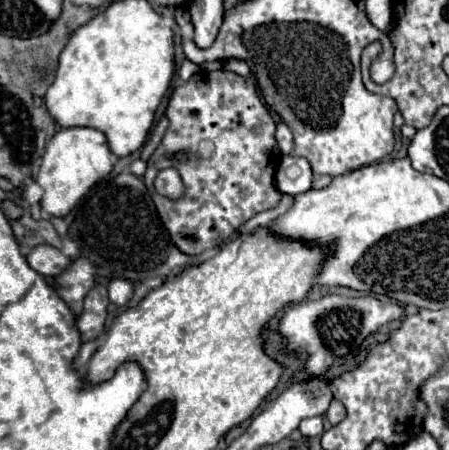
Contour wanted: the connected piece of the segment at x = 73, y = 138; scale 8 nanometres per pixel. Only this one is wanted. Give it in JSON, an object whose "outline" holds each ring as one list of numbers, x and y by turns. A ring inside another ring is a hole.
{"outline":[[59,128,47,142,45,156,39,168,37,184,43,186,45,194,41,198,41,208,51,216,65,216,71,208,89,192,89,188,101,178,109,176,113,169,111,150,103,132,95,128]]}

